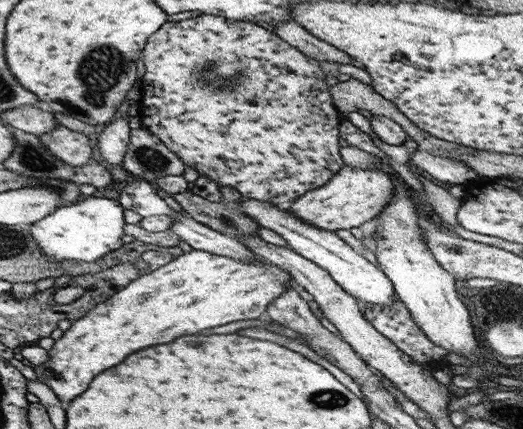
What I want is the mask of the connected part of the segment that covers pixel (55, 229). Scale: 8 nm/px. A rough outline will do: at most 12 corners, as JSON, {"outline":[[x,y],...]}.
{"outline":[[105,197],[27,225],[49,261],[93,263],[122,246],[123,207]]}

